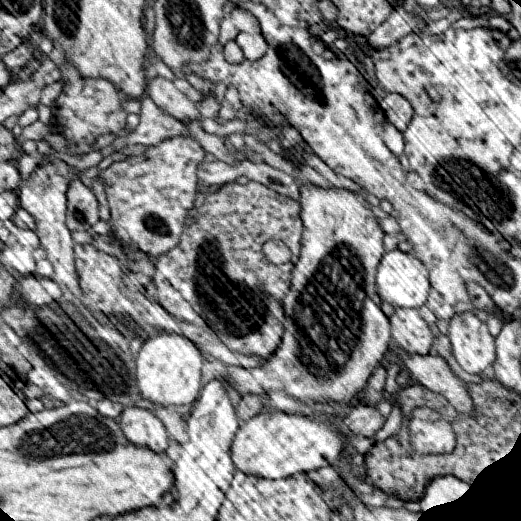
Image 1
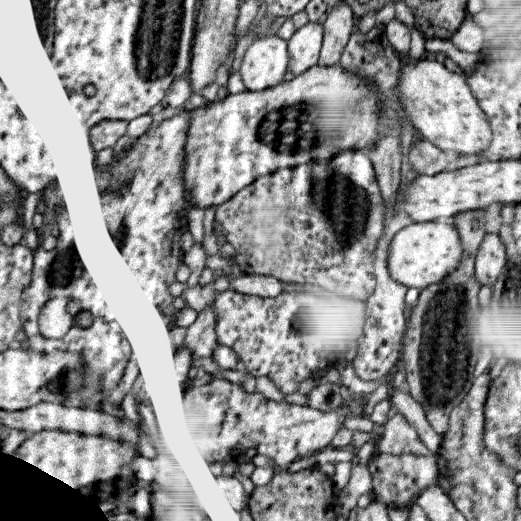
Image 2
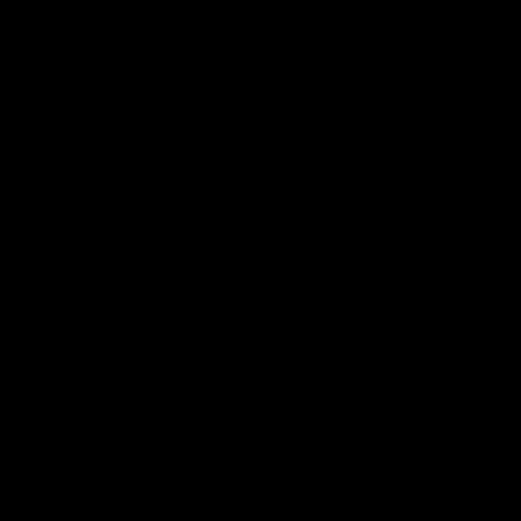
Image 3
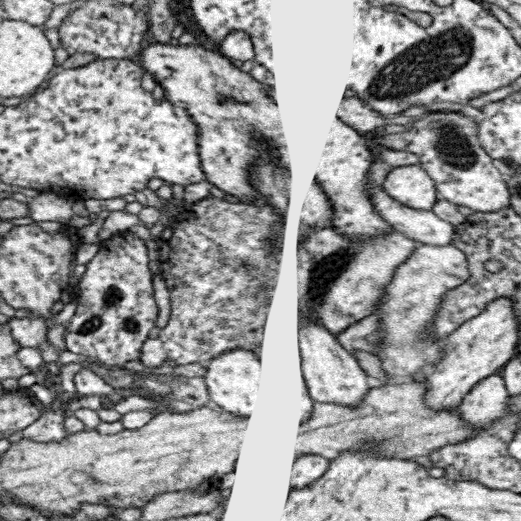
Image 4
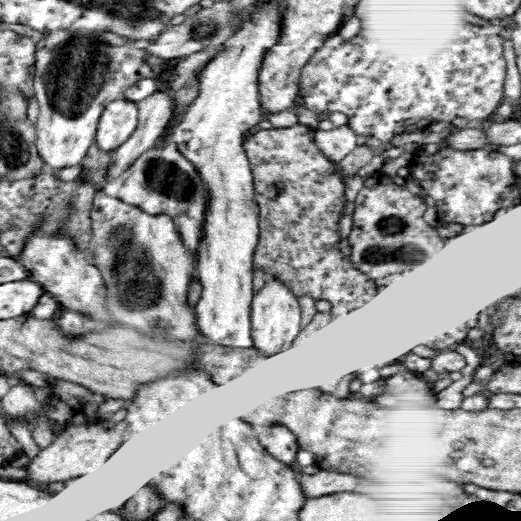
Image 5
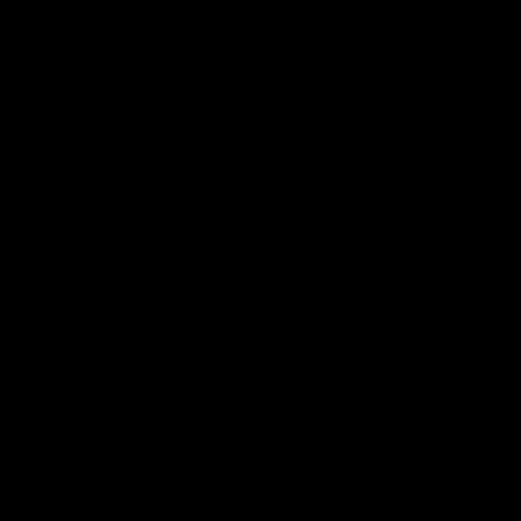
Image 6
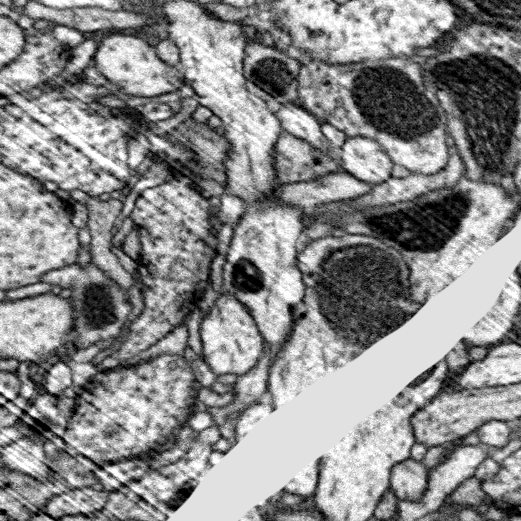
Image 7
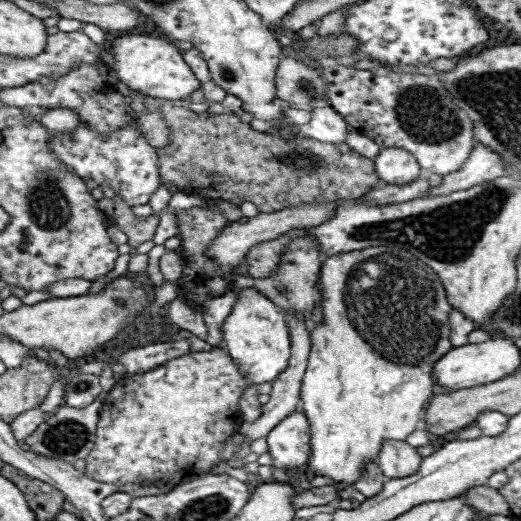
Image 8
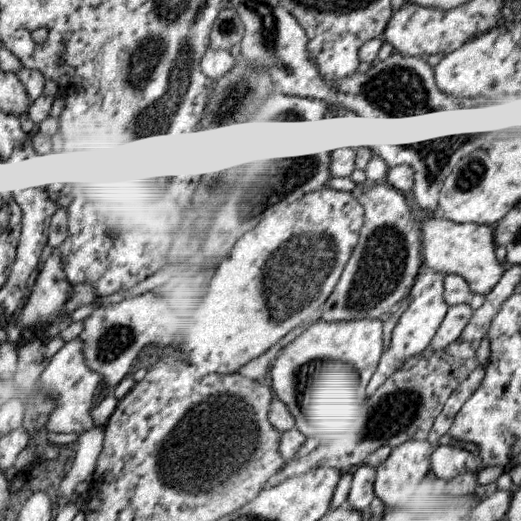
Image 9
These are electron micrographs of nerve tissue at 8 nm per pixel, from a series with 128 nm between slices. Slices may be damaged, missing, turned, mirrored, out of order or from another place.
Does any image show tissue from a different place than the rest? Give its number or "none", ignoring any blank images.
9

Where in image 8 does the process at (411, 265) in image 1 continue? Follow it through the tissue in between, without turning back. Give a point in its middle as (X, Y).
(394, 166)

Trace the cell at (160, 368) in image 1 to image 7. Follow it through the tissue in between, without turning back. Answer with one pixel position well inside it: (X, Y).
(230, 343)

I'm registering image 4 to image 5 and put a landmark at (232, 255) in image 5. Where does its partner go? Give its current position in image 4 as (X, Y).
(303, 320)

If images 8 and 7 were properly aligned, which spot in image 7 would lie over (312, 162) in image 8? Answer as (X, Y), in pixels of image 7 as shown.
(278, 148)

